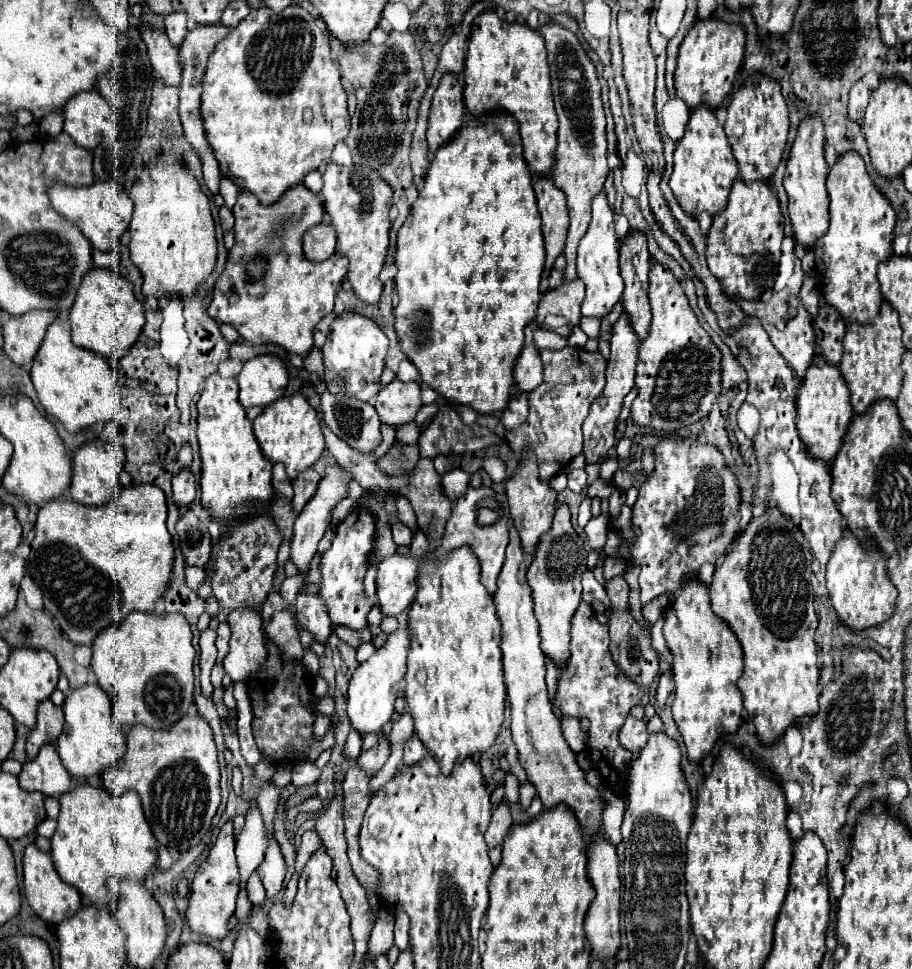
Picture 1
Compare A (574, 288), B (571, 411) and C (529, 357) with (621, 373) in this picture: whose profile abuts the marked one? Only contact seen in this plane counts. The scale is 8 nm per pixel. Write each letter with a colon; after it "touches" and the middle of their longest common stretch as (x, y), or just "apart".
A: apart
B: touches (590, 406)
C: apart

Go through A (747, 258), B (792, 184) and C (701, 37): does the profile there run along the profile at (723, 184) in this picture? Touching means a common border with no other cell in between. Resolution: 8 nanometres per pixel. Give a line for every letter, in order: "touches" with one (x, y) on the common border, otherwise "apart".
A: touches (727, 198)
B: apart
C: touches (703, 104)

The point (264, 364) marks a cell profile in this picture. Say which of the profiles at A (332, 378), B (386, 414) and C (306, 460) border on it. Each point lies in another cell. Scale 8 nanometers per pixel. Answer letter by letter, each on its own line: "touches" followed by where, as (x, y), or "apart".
A: apart
B: apart
C: touches (274, 402)

